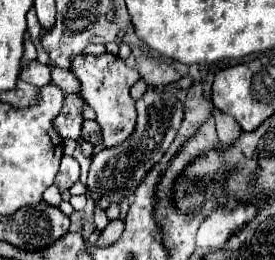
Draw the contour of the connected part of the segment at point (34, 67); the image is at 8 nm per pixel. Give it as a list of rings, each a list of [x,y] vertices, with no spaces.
[[[32,60],[32,62],[28,62],[28,66],[24,66],[20,70],[20,80],[28,82],[28,84],[34,84],[34,86],[50,84],[52,82],[50,68],[46,64],[40,64],[38,60]]]

